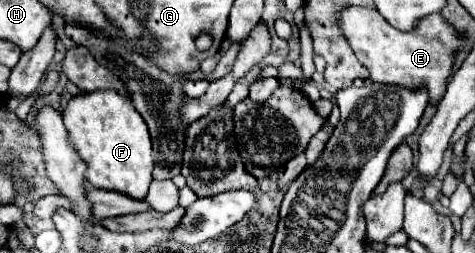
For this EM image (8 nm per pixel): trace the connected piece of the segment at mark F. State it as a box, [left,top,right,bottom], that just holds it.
[64,90,152,200]

